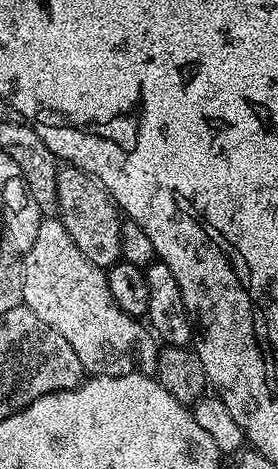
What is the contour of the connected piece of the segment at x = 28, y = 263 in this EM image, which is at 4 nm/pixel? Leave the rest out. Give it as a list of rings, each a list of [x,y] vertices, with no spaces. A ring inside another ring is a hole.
[[[59,219],[41,220],[38,239],[34,239],[34,247],[22,259],[19,287],[22,304],[74,347],[74,355],[78,355],[85,374],[117,377],[133,372],[137,366],[144,371],[155,370],[157,338],[114,303],[107,272],[78,251]]]

